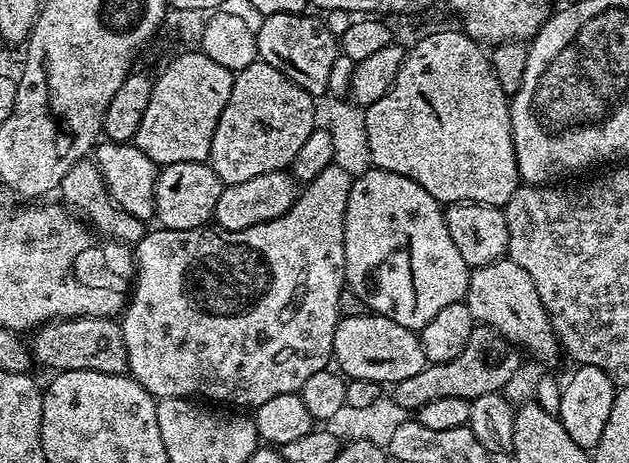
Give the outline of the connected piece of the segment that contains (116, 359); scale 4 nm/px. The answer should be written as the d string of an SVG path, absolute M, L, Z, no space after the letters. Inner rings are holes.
M71 317L39 326L30 339L31 354L52 371L90 370L124 375L128 371L127 348L121 324L109 317Z

